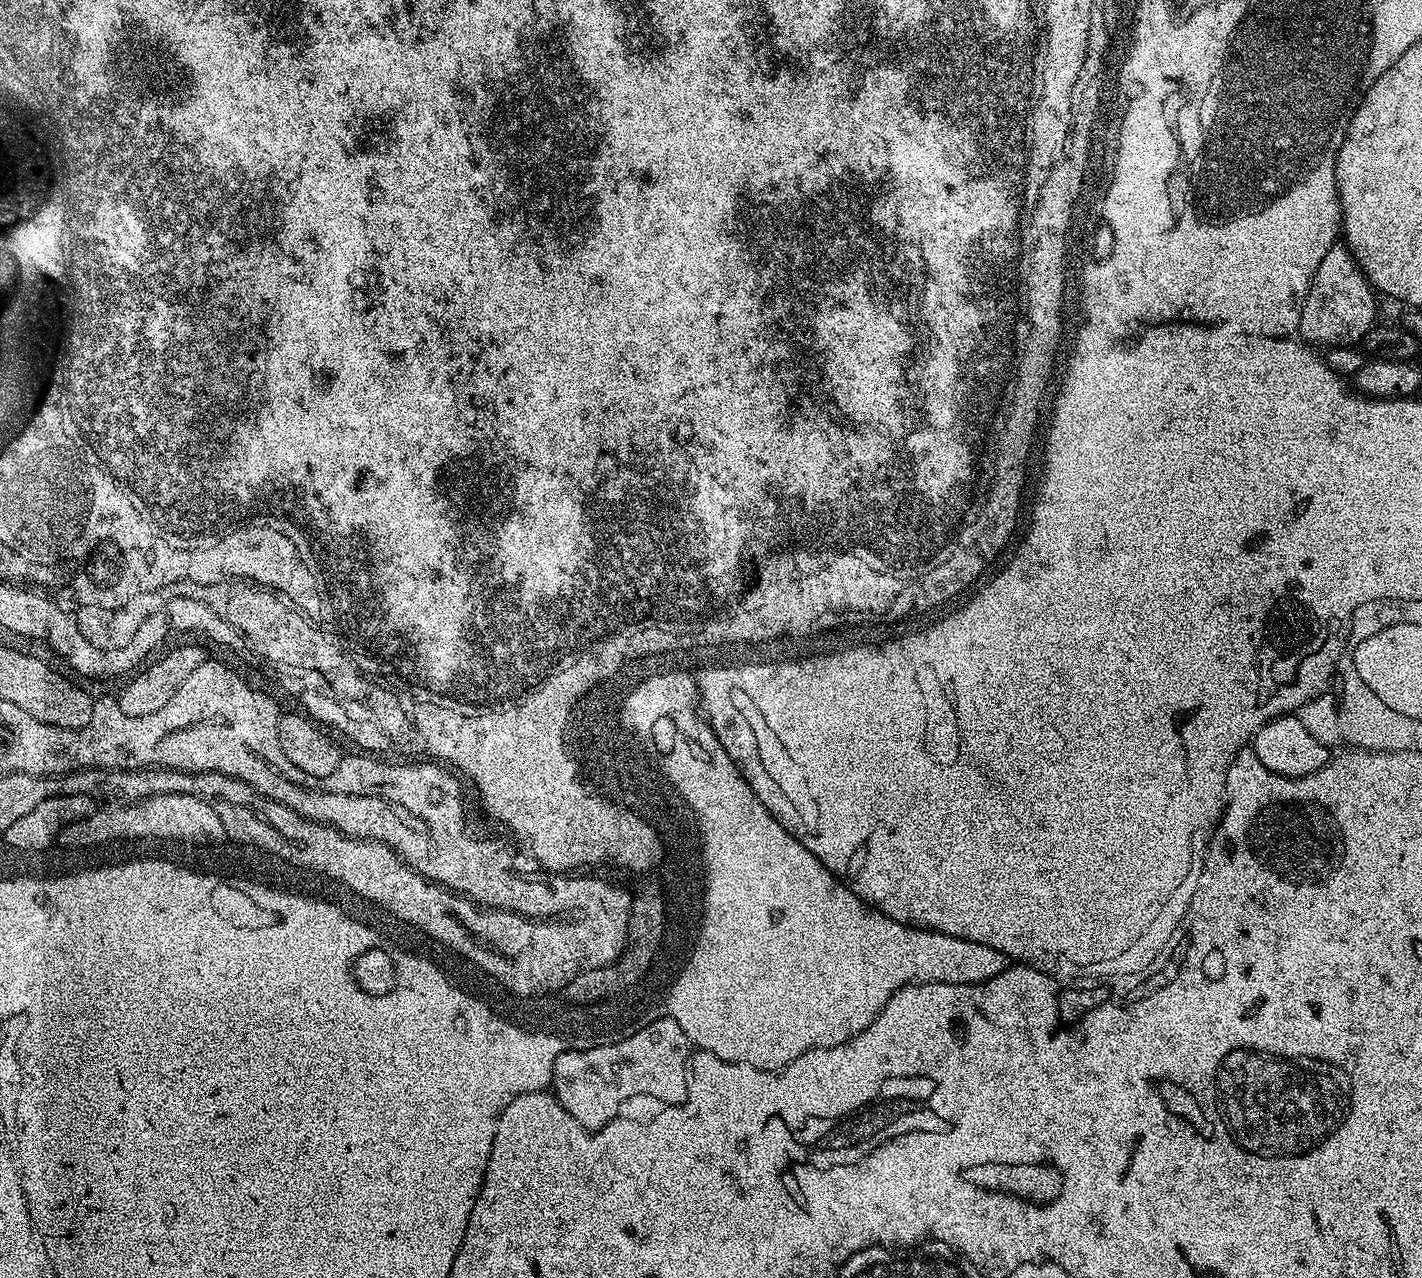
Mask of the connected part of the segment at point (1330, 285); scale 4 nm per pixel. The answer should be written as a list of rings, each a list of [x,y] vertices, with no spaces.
[[[1337,242],[1326,250],[1326,258],[1322,258],[1308,288],[1300,311],[1299,335],[1309,345],[1324,344],[1325,349],[1359,345],[1377,323],[1376,299],[1377,293],[1352,259],[1351,252]]]

